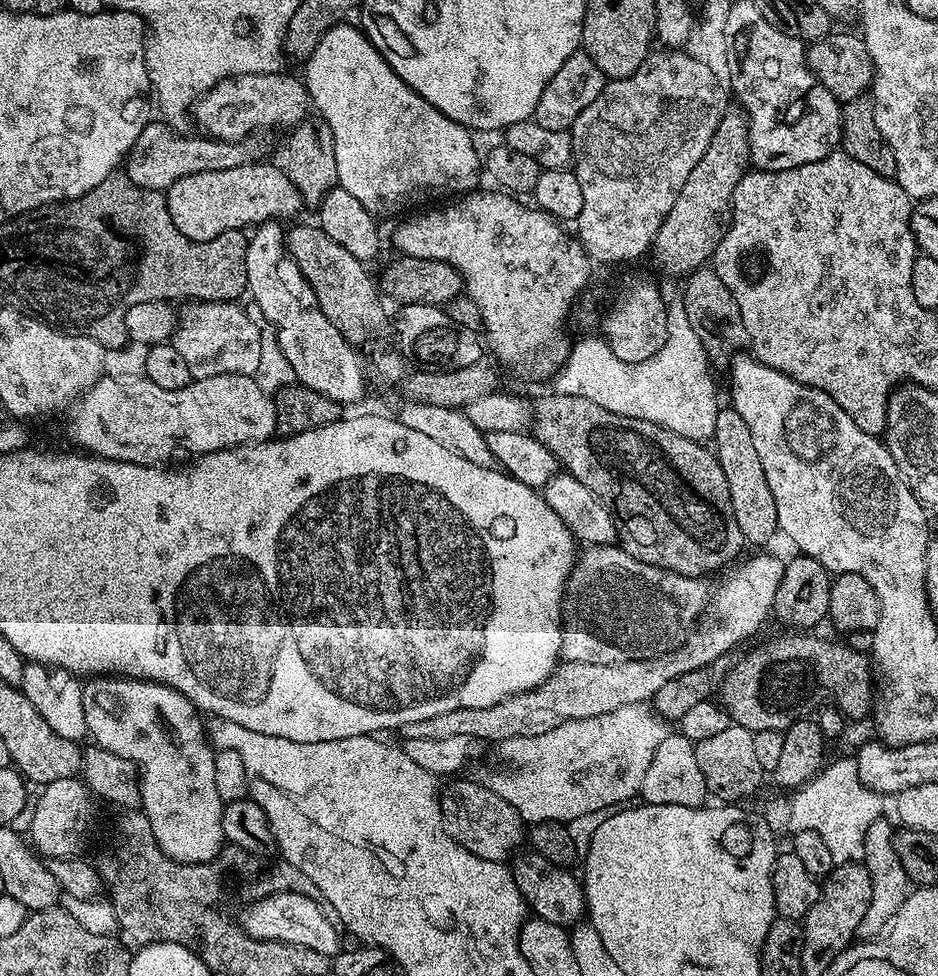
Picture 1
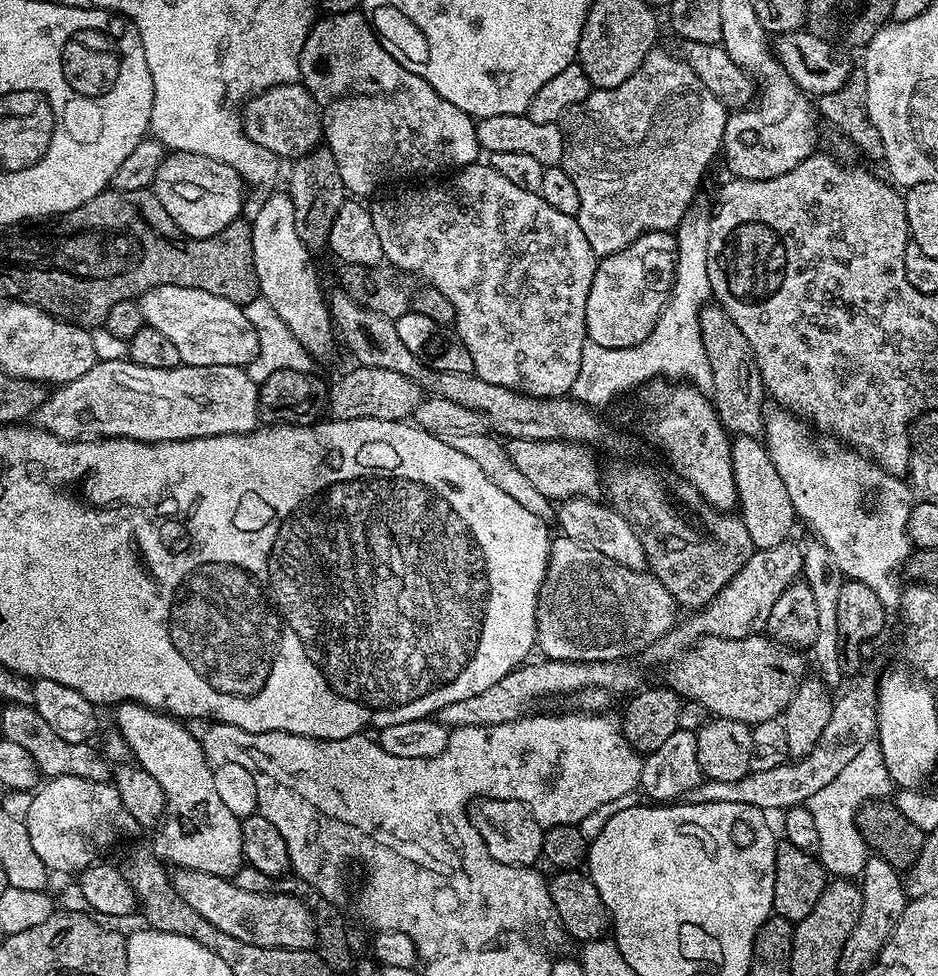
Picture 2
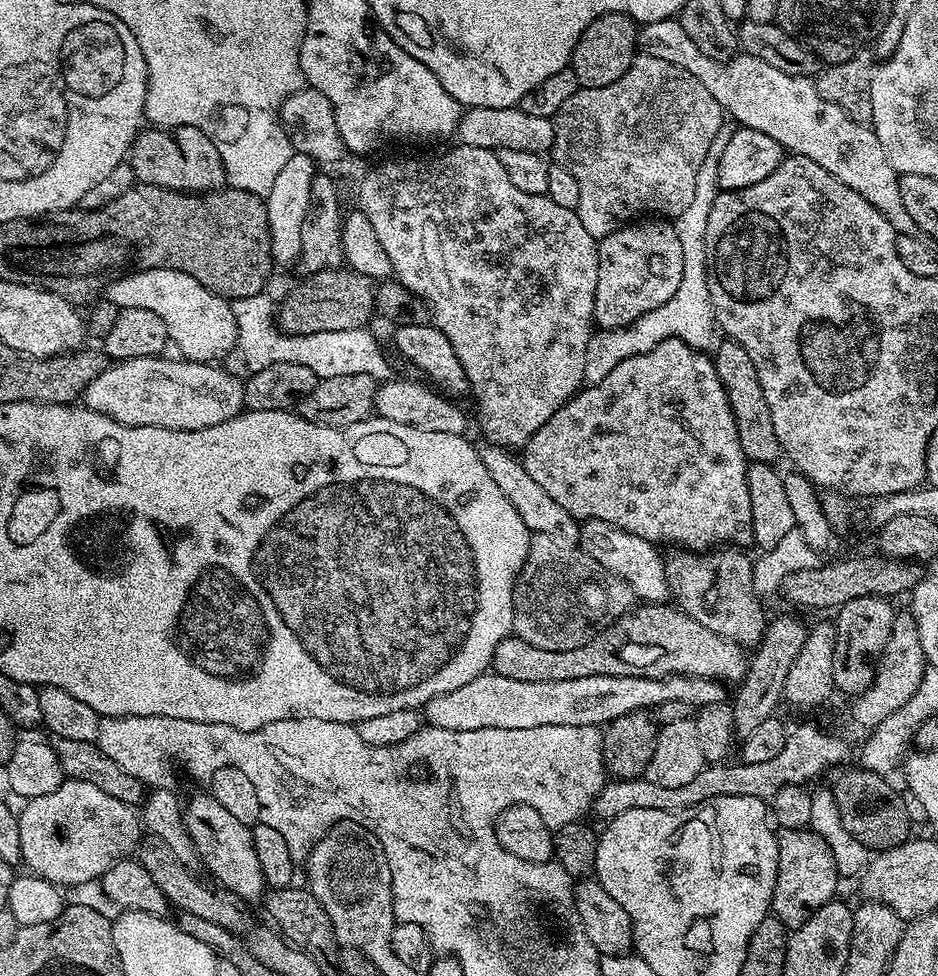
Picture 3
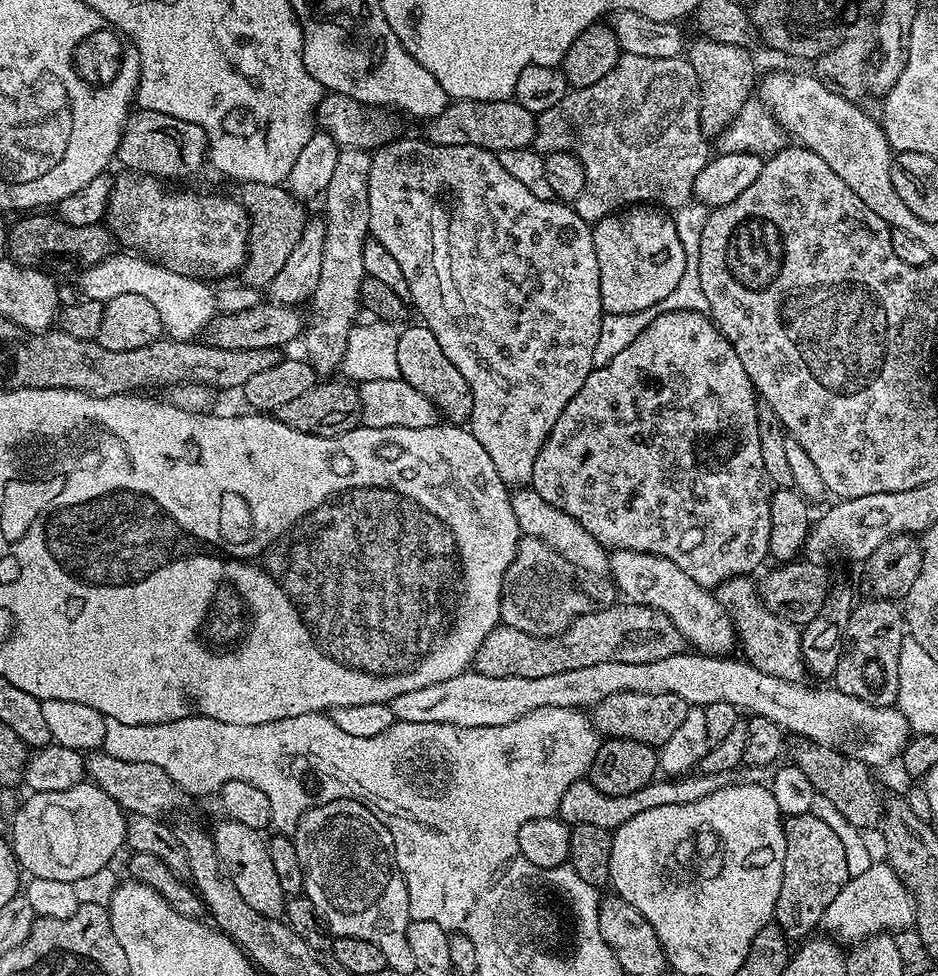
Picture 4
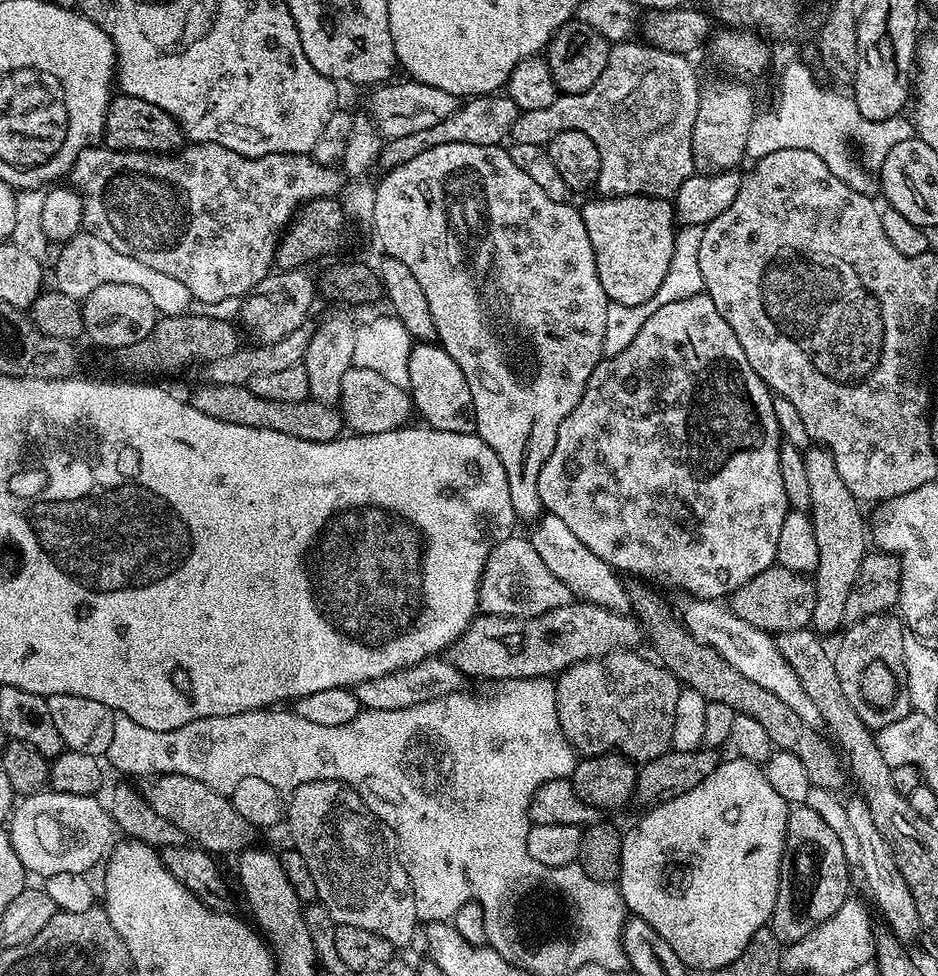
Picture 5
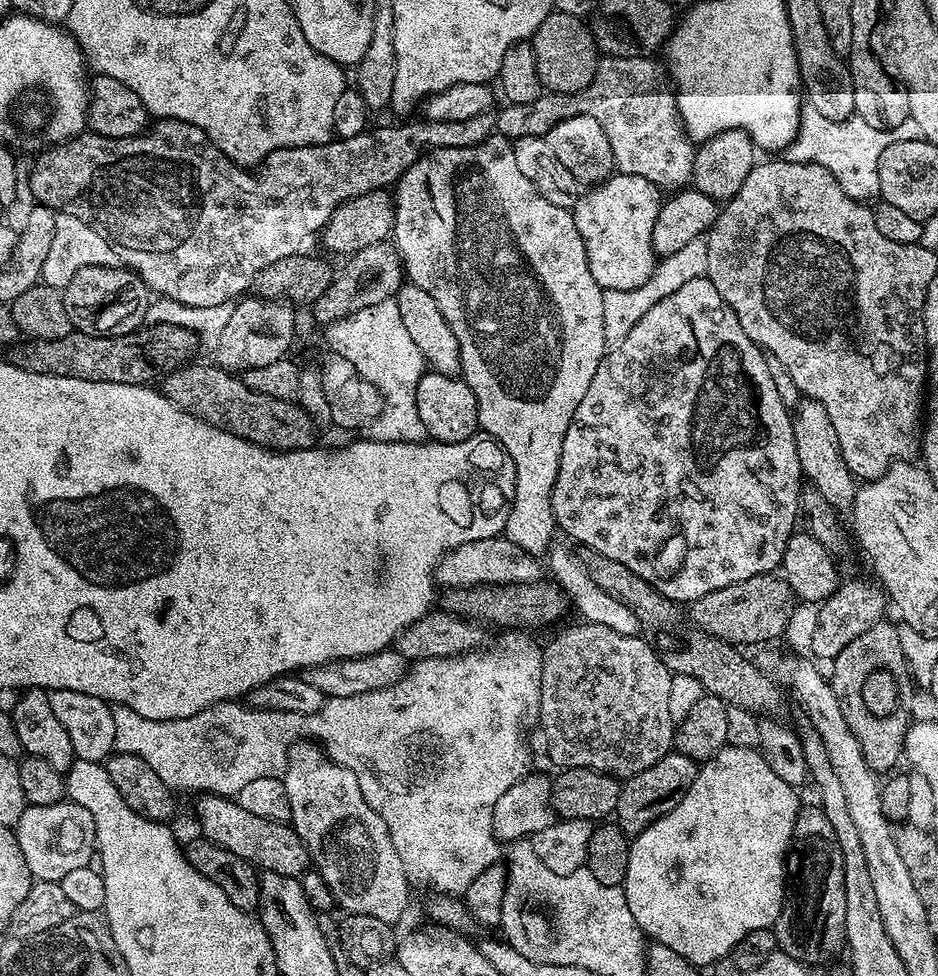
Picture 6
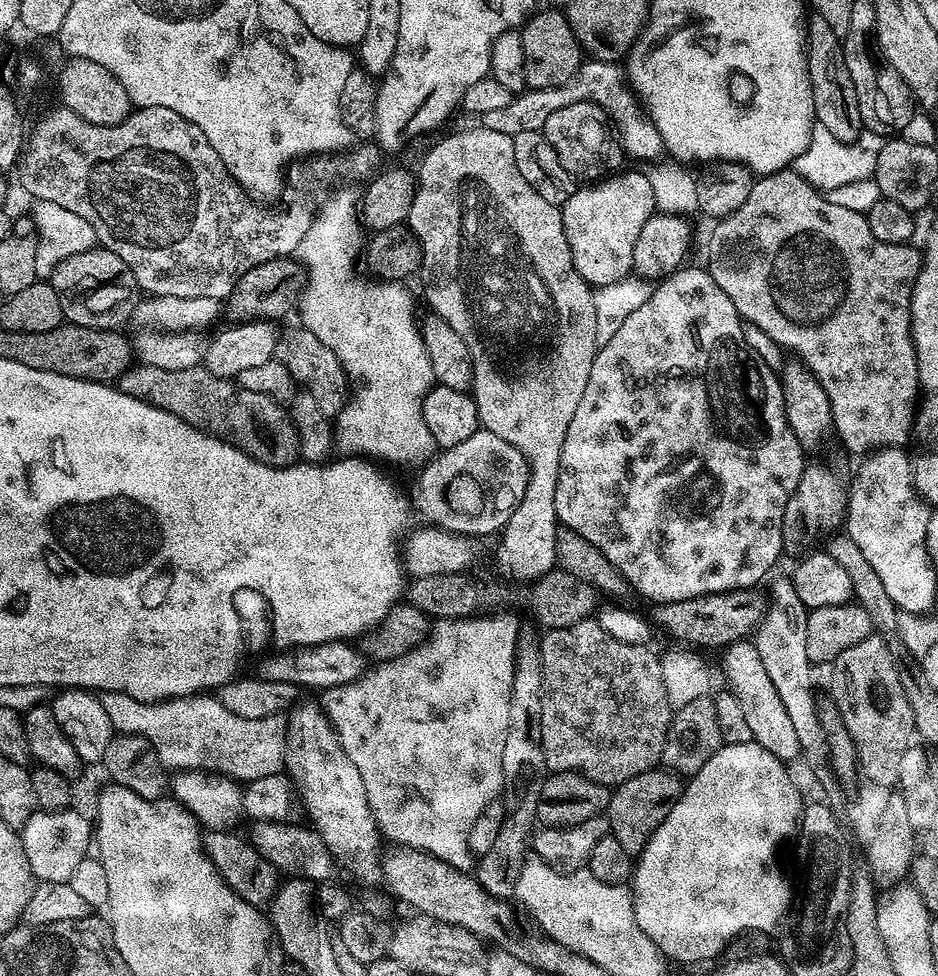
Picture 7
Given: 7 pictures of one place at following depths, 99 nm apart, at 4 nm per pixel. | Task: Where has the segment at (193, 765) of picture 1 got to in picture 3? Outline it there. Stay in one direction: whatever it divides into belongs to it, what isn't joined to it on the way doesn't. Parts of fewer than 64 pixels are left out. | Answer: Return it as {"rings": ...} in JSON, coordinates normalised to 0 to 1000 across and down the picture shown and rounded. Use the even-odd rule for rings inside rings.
{"rings":[[[225,814],[209,816],[199,821],[196,845],[213,876],[213,884],[227,898],[229,905],[240,914],[247,914],[257,923],[280,923],[284,907],[279,900],[279,886],[271,872],[271,859],[265,845],[254,842],[240,828],[232,826]]]}

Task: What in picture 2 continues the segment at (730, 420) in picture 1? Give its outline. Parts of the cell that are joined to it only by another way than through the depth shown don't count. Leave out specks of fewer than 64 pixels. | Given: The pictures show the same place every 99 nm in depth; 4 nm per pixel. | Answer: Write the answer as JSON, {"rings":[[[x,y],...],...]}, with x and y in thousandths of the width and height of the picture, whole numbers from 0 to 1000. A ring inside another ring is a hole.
{"rings":[[[781,446],[779,452],[778,473],[783,477],[787,528],[800,547],[803,563],[837,556],[843,550],[840,548],[844,540],[851,537],[851,530],[842,514],[842,506],[838,506],[834,490],[829,490],[829,477],[825,477],[813,450]]]}

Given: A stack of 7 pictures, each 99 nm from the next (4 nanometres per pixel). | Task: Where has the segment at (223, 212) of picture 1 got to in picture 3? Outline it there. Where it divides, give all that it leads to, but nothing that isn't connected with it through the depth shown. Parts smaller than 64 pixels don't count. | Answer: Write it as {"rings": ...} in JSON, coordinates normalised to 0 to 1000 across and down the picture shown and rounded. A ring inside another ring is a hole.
{"rings":[[[207,129],[182,133],[155,130],[141,148],[139,167],[148,188],[173,191],[187,197],[216,199],[231,196],[241,189],[237,158],[232,158],[225,141]]]}

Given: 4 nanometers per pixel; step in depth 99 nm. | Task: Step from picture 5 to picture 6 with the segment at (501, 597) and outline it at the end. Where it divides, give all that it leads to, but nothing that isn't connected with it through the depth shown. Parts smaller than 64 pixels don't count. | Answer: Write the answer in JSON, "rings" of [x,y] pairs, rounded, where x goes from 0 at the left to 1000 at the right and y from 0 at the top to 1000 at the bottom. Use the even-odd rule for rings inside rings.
{"rings":[[[532,548],[532,549],[523,549],[522,551],[514,551],[513,553],[506,553],[505,555],[497,555],[493,559],[488,559],[487,561],[485,561],[483,566],[474,566],[473,571],[471,571],[471,573],[469,574],[469,579],[465,581],[463,589],[466,595],[468,595],[470,599],[478,598],[473,600],[477,600],[479,603],[502,605],[504,602],[511,602],[513,600],[541,600],[543,598],[569,598],[577,593],[576,582],[578,586],[578,578],[577,575],[572,573],[572,571],[566,570],[564,566],[562,566],[561,564],[557,564],[554,559],[548,559],[548,555],[538,553],[536,548]]]}

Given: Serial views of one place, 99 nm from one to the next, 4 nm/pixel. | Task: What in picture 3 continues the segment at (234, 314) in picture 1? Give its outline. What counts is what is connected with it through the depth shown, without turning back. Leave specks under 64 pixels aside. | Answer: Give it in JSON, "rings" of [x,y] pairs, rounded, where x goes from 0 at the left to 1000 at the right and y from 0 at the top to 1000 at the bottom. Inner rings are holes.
{"rings":[[[150,275],[136,277],[125,282],[124,287],[114,292],[113,306],[122,309],[124,315],[150,316],[164,318],[173,330],[177,330],[180,349],[197,369],[214,371],[235,371],[238,365],[249,362],[258,341],[252,333],[244,308],[239,304],[220,297],[211,285],[194,277],[180,275]]]}

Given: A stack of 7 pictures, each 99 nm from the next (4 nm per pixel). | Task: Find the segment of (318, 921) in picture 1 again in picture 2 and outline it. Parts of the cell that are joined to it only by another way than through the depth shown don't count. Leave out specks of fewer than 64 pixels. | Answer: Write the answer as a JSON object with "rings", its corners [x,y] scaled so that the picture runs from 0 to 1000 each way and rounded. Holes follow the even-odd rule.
{"rings":[[[189,888],[183,894],[183,907],[200,928],[215,942],[251,963],[276,971],[334,972],[337,966],[333,931],[321,920],[299,915],[260,911],[255,905],[232,897]]]}

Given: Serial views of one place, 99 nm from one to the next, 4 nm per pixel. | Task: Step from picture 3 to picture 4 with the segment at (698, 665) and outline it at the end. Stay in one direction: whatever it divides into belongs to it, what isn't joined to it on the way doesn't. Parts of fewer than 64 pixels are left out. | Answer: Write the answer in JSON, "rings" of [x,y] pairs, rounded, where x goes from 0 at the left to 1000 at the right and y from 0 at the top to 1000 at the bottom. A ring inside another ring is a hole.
{"rings":[[[649,618],[647,621],[640,621],[620,629],[604,645],[593,652],[557,650],[557,645],[548,645],[544,641],[532,638],[518,650],[518,654],[514,654],[514,660],[507,667],[506,688],[518,691],[518,695],[582,695],[586,691],[603,691],[603,686],[620,686],[620,682],[638,682],[638,678],[667,678],[668,680],[697,678],[706,674],[714,674],[714,670],[730,667],[731,657],[719,641],[719,637],[710,633],[710,629],[683,619],[660,618]]]}

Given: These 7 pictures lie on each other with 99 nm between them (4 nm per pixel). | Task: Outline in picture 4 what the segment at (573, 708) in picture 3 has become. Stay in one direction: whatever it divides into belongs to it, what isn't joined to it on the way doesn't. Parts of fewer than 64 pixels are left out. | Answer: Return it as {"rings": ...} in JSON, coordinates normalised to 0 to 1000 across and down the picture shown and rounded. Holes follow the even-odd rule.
{"rings":[[[730,666],[723,670],[714,670],[714,674],[706,674],[697,678],[638,678],[638,682],[620,682],[620,686],[603,686],[603,691],[586,691],[582,695],[518,695],[518,691],[500,686],[473,699],[463,699],[461,703],[450,703],[448,707],[436,707],[433,711],[424,711],[416,720],[422,739],[446,740],[447,742],[483,742],[494,746],[526,746],[543,742],[566,732],[569,727],[582,723],[597,723],[615,727],[630,726],[631,722],[642,719],[642,715],[650,715],[650,711],[660,709],[684,709],[719,711],[727,715],[736,723],[749,723],[761,719],[778,719],[786,726],[797,728],[802,734],[821,736],[837,751],[845,755],[867,758],[876,764],[885,764],[891,770],[909,775],[926,785],[947,783],[956,778],[963,766],[968,763],[970,747],[966,736],[958,725],[952,723],[941,725],[928,719],[919,719],[919,715],[898,711],[890,703],[883,705],[860,705],[860,700],[835,697],[828,693],[817,691],[799,680],[792,674],[773,674],[743,670]]]}

